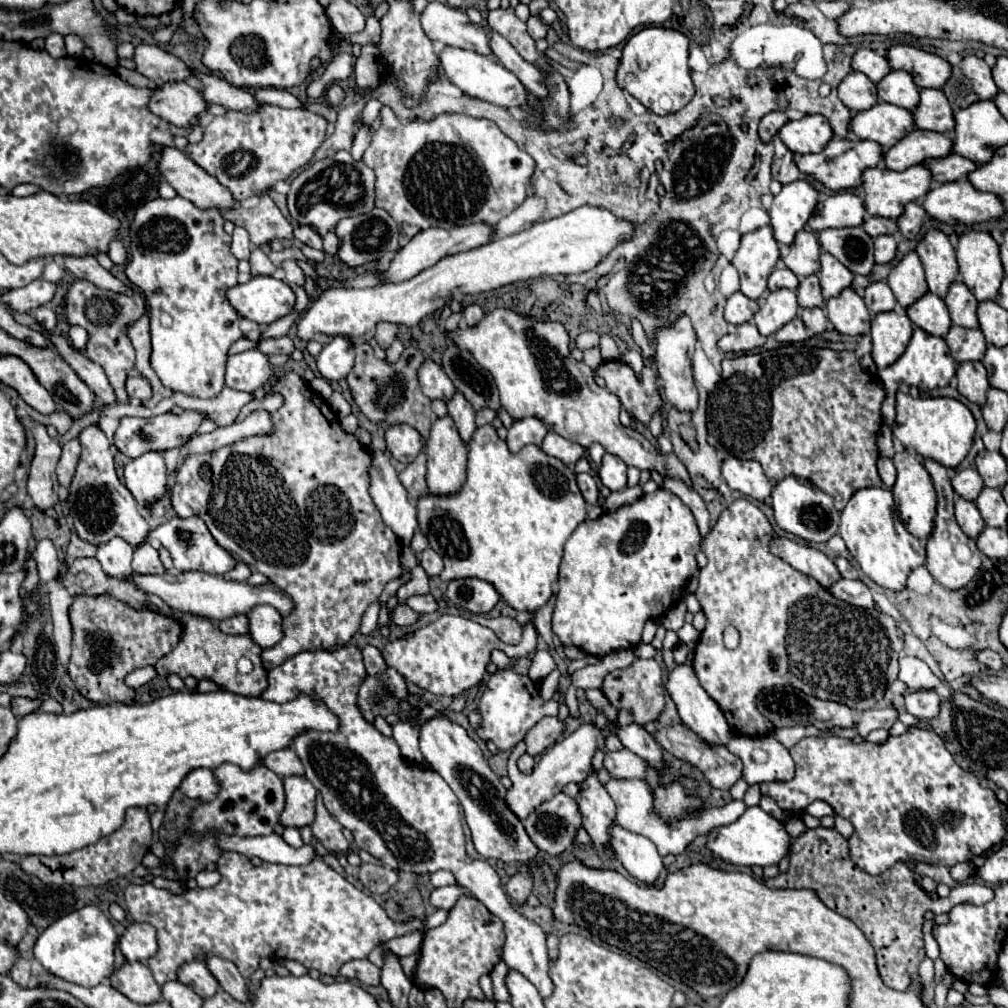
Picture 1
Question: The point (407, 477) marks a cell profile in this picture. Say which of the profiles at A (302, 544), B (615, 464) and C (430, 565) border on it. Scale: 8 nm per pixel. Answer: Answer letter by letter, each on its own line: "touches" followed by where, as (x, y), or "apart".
A: apart
B: apart
C: apart

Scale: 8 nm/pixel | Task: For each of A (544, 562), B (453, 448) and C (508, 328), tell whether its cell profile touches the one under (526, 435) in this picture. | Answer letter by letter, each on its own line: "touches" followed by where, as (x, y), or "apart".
A: touches (521, 449)
B: apart
C: touches (534, 417)

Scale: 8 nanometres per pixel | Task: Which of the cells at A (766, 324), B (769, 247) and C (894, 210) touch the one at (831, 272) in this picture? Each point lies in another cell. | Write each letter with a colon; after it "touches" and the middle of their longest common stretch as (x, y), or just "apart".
A: apart
B: apart
C: apart

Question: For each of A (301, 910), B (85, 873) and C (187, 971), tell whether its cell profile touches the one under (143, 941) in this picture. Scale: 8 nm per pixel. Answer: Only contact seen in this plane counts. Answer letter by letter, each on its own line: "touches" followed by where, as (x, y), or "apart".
A: touches (156, 935)
B: apart
C: apart

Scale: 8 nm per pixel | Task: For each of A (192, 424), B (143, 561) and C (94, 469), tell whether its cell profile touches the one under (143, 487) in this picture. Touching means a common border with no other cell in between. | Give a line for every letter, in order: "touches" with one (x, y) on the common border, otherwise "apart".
A: touches (145, 453)
B: apart
C: touches (130, 492)

